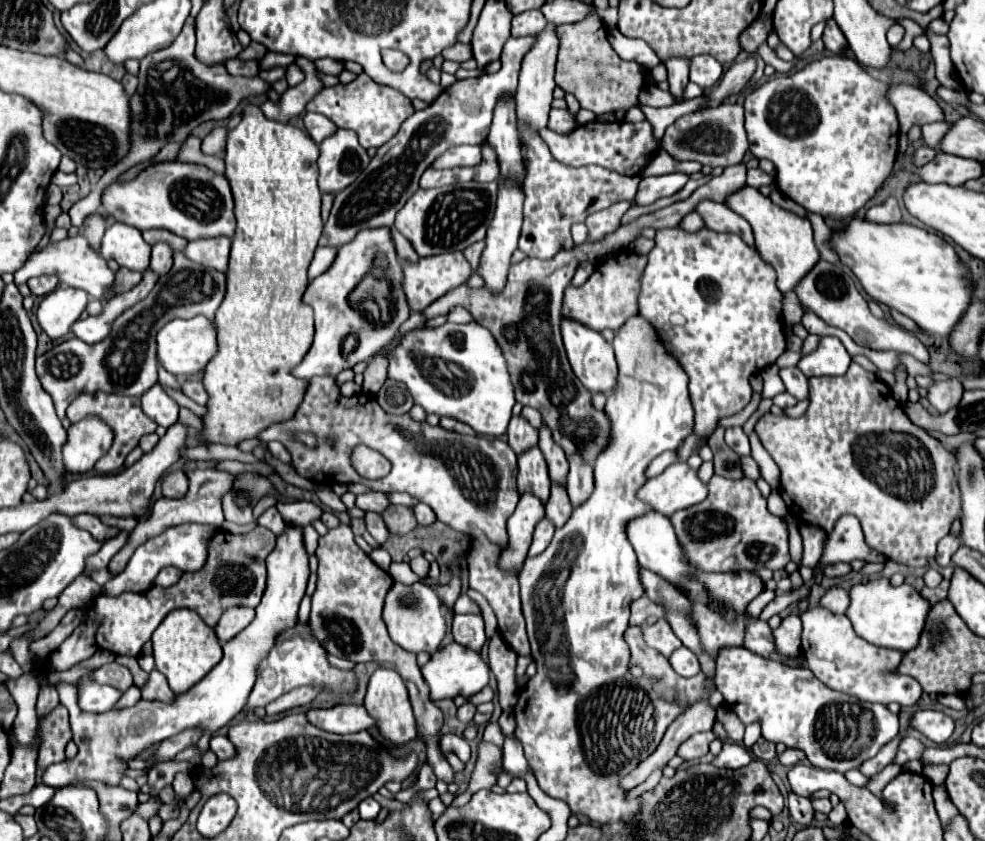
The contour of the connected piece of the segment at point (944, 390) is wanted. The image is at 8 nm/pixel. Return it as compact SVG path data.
M957 379L935 381L927 387L927 399L939 413L955 407L955 403L959 403L959 395L963 395L963 387Z

